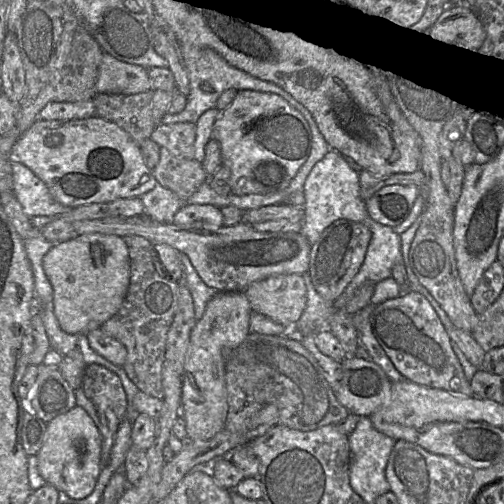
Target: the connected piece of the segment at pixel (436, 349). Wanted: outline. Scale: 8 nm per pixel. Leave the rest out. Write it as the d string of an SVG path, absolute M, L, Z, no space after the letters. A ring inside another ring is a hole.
M405 291L404 293L402 293L400 296L396 298L387 299L384 302L375 305L370 313L370 323L371 323L372 333L375 339L377 340L378 344L383 349L383 351L385 352L386 356L389 358L389 360L391 361L395 369L405 379L412 381L414 383L423 385L423 386L444 389L447 391L451 391L457 394L464 394L467 396L473 395L470 381L466 378L463 367L461 366L457 356L455 355L455 352L451 348L451 340L449 336L447 335L434 309L431 307L431 305L429 304L429 302L426 300L426 298L423 295L421 295L418 292Z

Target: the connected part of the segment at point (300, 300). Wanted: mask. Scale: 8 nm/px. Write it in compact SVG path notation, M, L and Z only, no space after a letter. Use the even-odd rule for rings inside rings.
M299 274L270 276L250 284L244 293L253 312L284 327L294 325L306 307L306 286Z

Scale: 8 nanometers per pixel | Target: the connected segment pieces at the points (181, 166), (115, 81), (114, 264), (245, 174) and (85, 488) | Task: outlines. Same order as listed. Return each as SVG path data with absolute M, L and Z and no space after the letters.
M190 122L159 124L153 130L150 139L159 146L160 159L152 174L157 183L174 192L185 203L198 188L208 182L210 177L204 171L201 162L195 158L196 125Z
M103 52L95 84L96 94L131 95L152 90L148 69L117 60Z
M88 233L55 243L43 258L53 289L54 314L68 334L87 334L100 328L123 304L130 283L130 259L122 237Z
M255 90L237 92L214 123L212 137L220 144L222 164L230 169L231 193L238 196L274 194L288 188L307 160L312 142L309 124L298 110L279 95Z
M76 405L46 424L43 444L36 457L38 471L46 484L64 492L72 499L84 499L93 491L101 471L101 435L87 412Z

